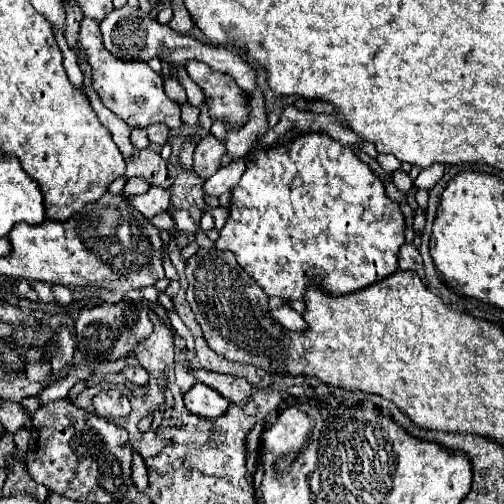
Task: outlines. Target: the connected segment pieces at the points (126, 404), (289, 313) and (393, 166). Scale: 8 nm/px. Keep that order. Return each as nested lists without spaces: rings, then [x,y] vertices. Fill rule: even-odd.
[[[102,390],[94,398],[94,408],[98,416],[114,420],[114,418],[122,418],[130,414],[130,400],[122,396],[118,390]]]
[[[280,306],[276,310],[270,310],[270,314],[272,314],[272,320],[276,320],[286,330],[292,330],[292,332],[308,330],[308,324],[304,322],[304,318],[298,312],[294,312],[290,306]]]
[[[378,154],[377,162],[386,172],[393,172],[401,167],[401,162],[392,154]]]

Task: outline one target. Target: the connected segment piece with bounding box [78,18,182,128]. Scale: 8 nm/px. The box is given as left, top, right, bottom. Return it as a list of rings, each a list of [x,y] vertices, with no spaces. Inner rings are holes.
[[[82,18],[80,32],[78,32],[78,46],[82,48],[82,54],[86,56],[86,62],[92,68],[92,88],[98,92],[102,104],[114,112],[122,122],[126,122],[132,128],[148,128],[150,124],[162,122],[168,128],[180,128],[180,106],[172,102],[164,94],[162,76],[156,74],[146,62],[134,62],[134,60],[122,60],[112,56],[104,44],[100,26],[92,18]]]

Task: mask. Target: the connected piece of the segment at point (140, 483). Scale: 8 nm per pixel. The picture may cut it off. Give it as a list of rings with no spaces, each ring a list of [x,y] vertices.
[[[134,452],[134,456],[132,456],[132,482],[134,482],[134,486],[136,486],[140,492],[144,492],[144,490],[148,488],[148,470],[146,470],[146,466],[144,466],[144,460],[142,460],[140,454],[136,454],[136,452]]]

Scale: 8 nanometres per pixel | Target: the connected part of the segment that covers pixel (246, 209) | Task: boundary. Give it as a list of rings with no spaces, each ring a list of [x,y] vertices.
[[[310,132],[310,134],[298,136],[296,140],[284,144],[284,146],[272,146],[272,148],[260,152],[254,160],[246,160],[246,170],[244,170],[238,186],[232,190],[230,218],[228,218],[226,226],[220,230],[220,238],[214,242],[214,248],[232,252],[236,256],[238,264],[244,268],[244,272],[250,274],[250,278],[254,278],[268,296],[304,300],[308,286],[318,286],[322,292],[328,292],[330,296],[346,296],[346,294],[364,290],[378,280],[392,276],[398,270],[398,250],[402,244],[404,244],[404,216],[400,212],[400,206],[386,196],[384,184],[380,182],[380,178],[358,158],[358,154],[354,152],[352,146],[342,146],[338,140],[334,140],[332,136],[328,136],[324,132]]]

